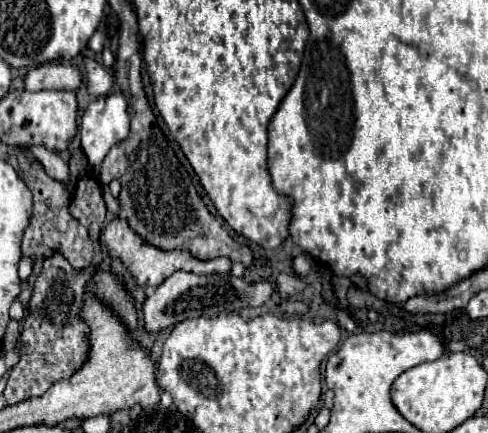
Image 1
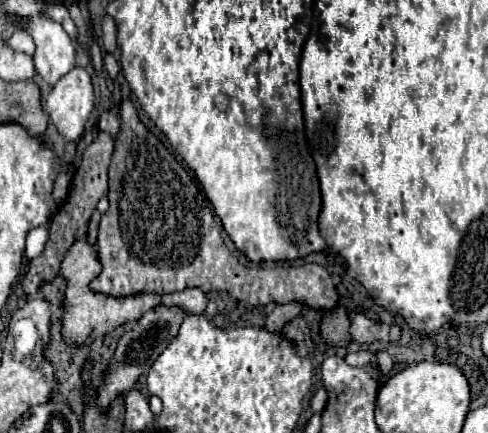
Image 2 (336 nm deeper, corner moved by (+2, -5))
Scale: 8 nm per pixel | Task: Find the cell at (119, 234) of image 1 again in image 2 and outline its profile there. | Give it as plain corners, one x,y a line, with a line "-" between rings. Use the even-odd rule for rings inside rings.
74,242
68,250
66,256
62,260
62,268
60,274
66,280
66,294
64,294
64,314
62,314
62,336
66,340
66,344
72,346
88,346
92,340
96,340
98,336
108,334
112,328
128,324
128,322
136,322
140,320
146,312
150,312
150,308
158,308
158,304
166,304
168,308
178,306
188,314
202,314
206,310
208,304
208,296
198,290
198,288
186,288
182,292
174,292
174,294
140,294
140,296
126,296
126,298
112,298
112,296
104,296
104,294
96,294
88,288
88,282
94,280
100,272
100,262
94,254
94,250
90,248
90,244
86,242

